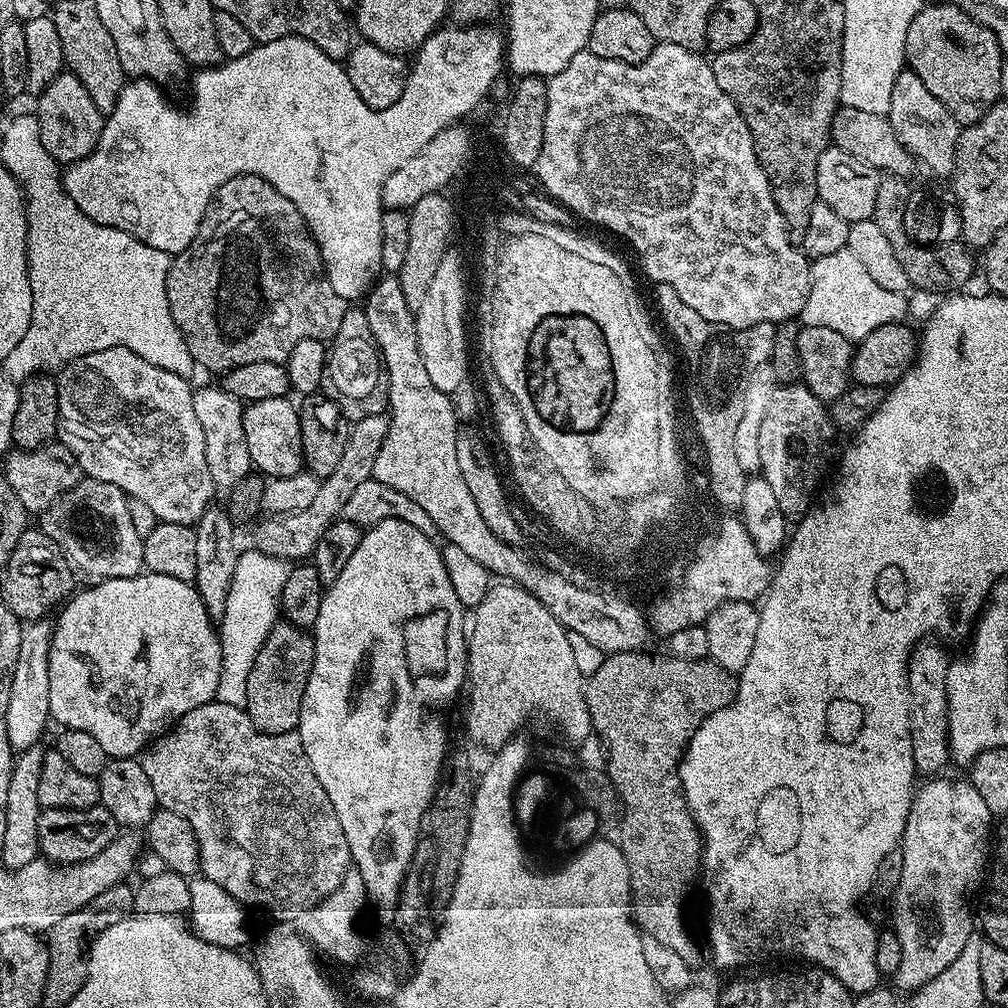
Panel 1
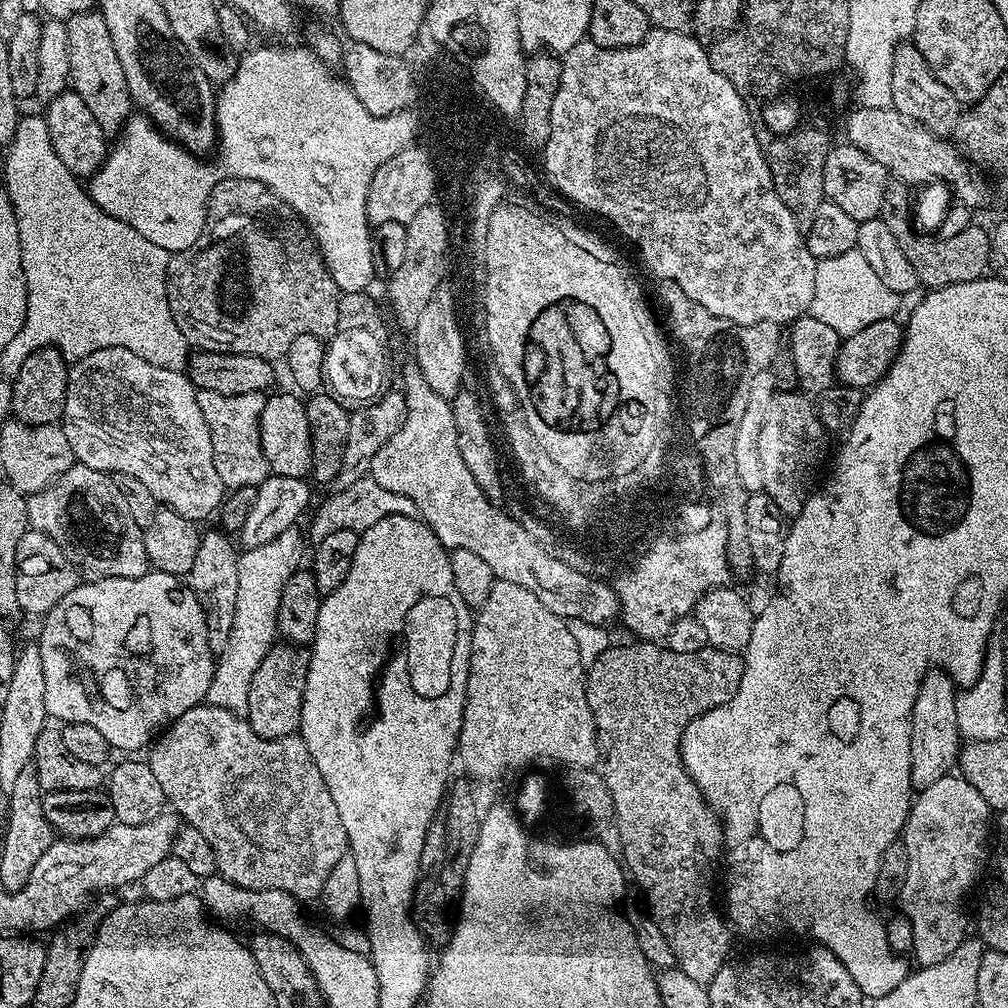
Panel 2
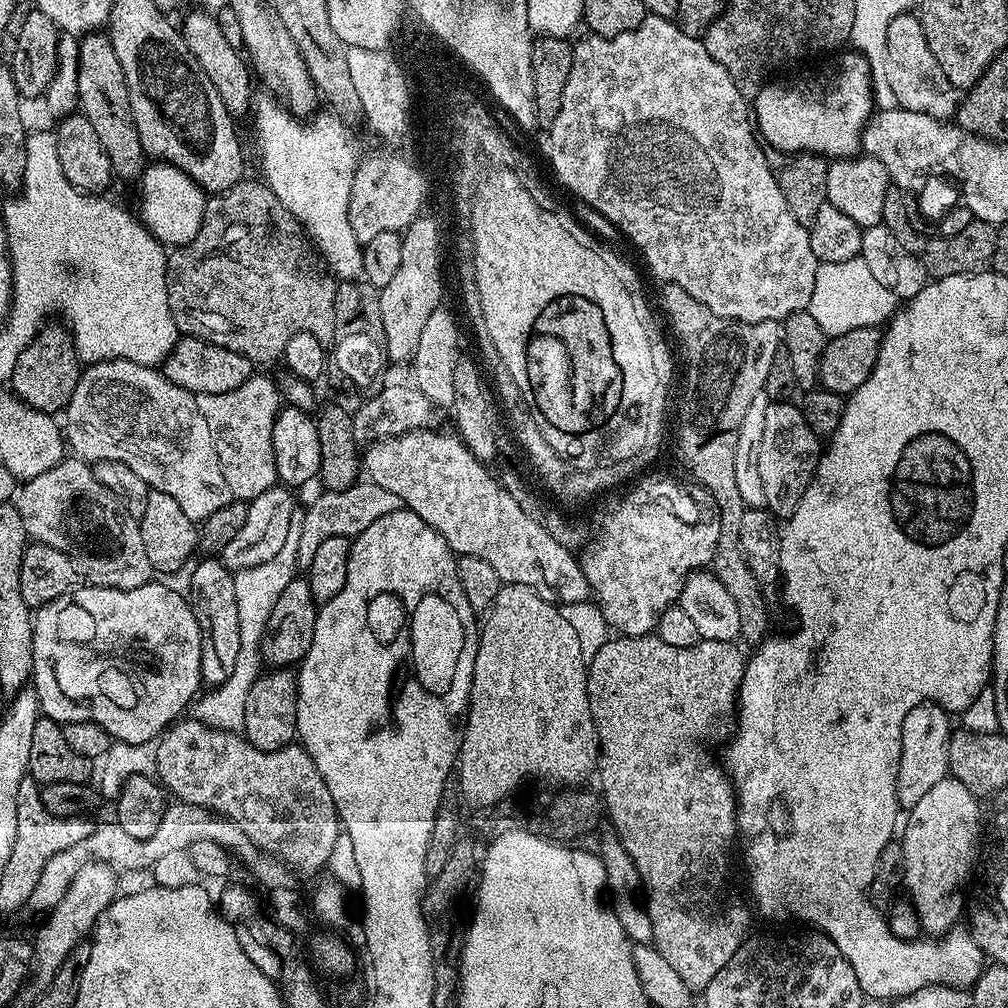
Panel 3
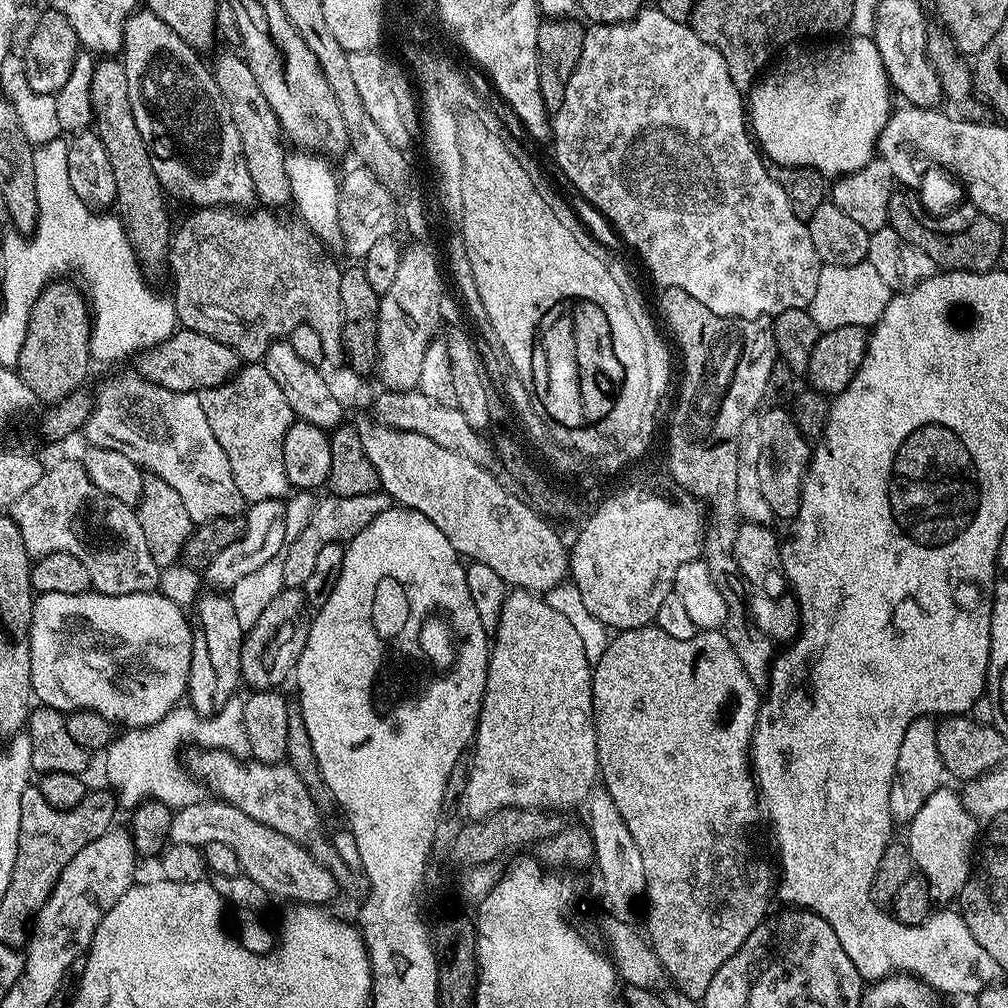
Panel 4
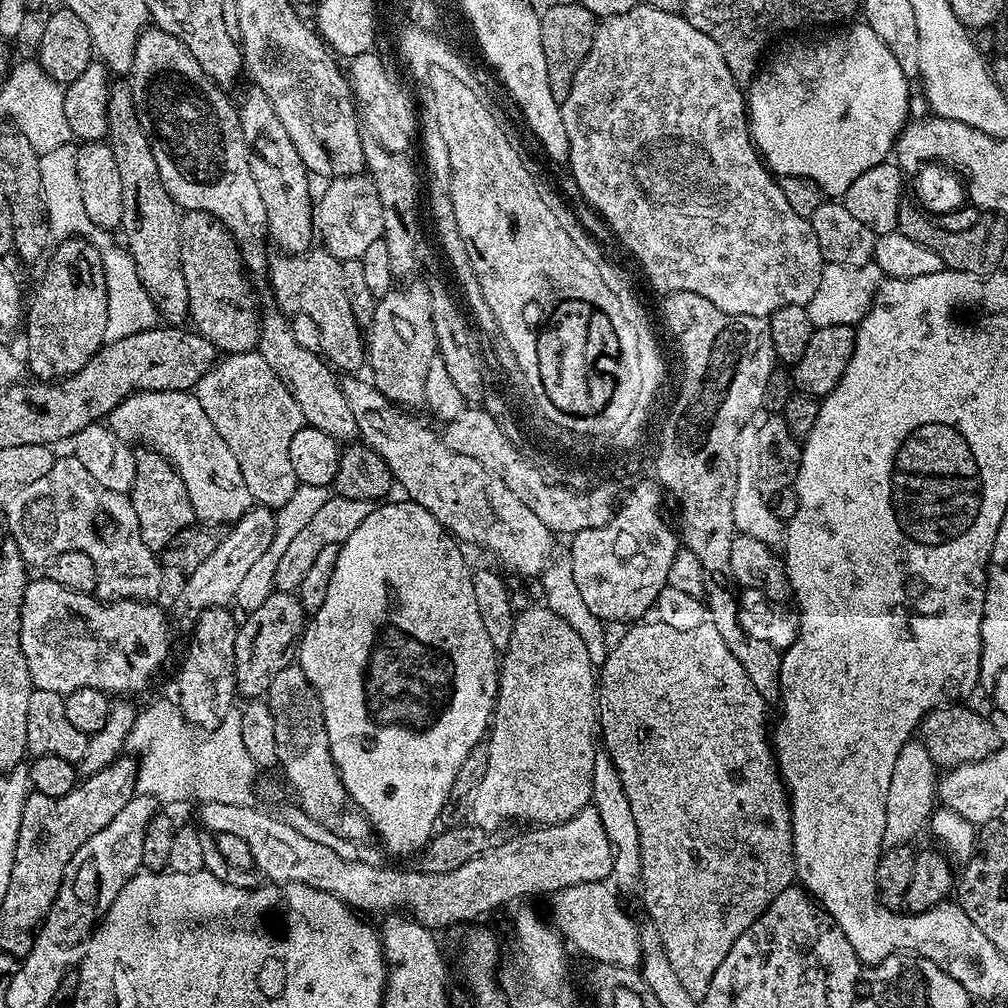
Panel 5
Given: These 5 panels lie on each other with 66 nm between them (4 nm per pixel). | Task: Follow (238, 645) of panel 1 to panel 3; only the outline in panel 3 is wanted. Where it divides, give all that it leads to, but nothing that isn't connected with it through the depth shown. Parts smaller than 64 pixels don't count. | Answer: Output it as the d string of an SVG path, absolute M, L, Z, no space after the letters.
M290 528L290 534L286 534L286 549L288 550L274 554L274 558L270 558L258 566L241 568L234 575L241 652L234 664L233 673L224 682L208 690L210 692L206 693L207 691L205 691L190 708L191 715L195 719L202 721L204 724L209 724L211 728L221 728L227 732L240 732L244 727L246 722L246 698L250 694L250 686L254 686L254 682L262 674L260 643L264 637L266 622L270 622L274 602L278 602L282 590L286 590L286 586L290 586L290 582L297 575L296 553L292 551L297 546L296 528Z

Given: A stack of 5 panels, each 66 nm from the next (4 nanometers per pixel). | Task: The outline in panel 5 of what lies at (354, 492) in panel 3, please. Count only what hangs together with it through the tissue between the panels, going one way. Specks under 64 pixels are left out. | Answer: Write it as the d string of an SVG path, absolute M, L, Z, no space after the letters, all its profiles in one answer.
M332 494L329 500L315 512L314 518L293 539L290 546L283 551L278 566L274 566L274 589L277 592L295 593L300 587L302 578L310 571L310 565L315 561L316 555L326 546L342 545L362 522L372 513L374 504L371 500L355 500Z

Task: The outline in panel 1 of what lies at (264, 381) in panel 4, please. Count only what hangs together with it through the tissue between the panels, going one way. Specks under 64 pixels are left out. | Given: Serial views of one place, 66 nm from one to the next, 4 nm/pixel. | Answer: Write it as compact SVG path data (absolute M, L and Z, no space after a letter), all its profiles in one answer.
M217 385L216 387L197 387L192 397L194 398L194 414L201 423L206 443L206 466L209 467L211 480L221 489L231 489L253 469L250 452L245 442L243 403Z

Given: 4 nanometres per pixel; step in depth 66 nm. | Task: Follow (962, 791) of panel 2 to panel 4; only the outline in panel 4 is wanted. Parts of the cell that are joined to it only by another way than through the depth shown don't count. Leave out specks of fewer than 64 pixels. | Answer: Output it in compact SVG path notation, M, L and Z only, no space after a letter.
M942 786L937 792L930 794L930 798L926 798L926 802L922 802L922 810L918 810L918 814L914 814L914 818L908 821L906 825L908 852L912 855L912 863L918 869L919 875L928 883L928 891L931 892L933 901L955 901L959 897L960 889L972 875L974 871L972 847L975 844L977 847L978 844L976 827L978 827L978 821L970 814L970 810L966 810L961 793L959 791L951 792L948 786Z

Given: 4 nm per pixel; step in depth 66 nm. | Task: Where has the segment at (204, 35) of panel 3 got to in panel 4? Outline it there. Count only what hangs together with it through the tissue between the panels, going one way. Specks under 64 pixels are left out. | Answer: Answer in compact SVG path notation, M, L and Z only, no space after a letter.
M224 50L224 53L216 61L211 61L210 67L214 82L218 82L218 90L222 90L222 94L226 98L226 106L234 118L234 126L238 126L238 138L242 138L242 150L246 154L246 166L250 170L250 178L254 182L254 190L259 203L264 203L261 204L264 206L276 206L272 204L284 203L287 205L291 201L292 191L286 170L286 162L288 161L286 151L284 152L286 140L282 135L282 129L274 110L270 110L270 102L266 102L266 97L262 95L262 89L258 87L258 78L254 78L254 70L250 70L248 61L244 59L243 55L232 50Z

